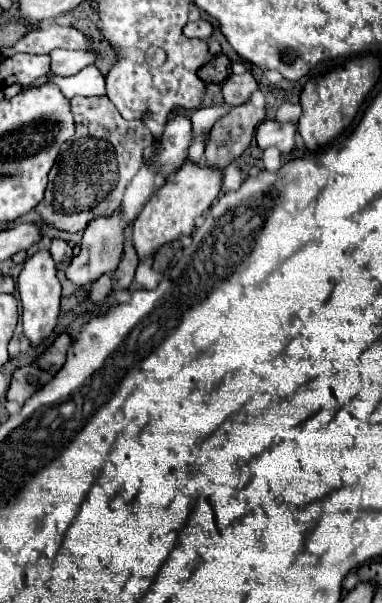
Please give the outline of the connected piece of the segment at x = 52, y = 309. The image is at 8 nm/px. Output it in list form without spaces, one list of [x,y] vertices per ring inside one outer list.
[[[38,250],[30,258],[26,258],[24,268],[18,274],[18,294],[22,304],[24,336],[36,346],[52,334],[60,314],[60,280],[56,278],[56,264],[48,250]]]

